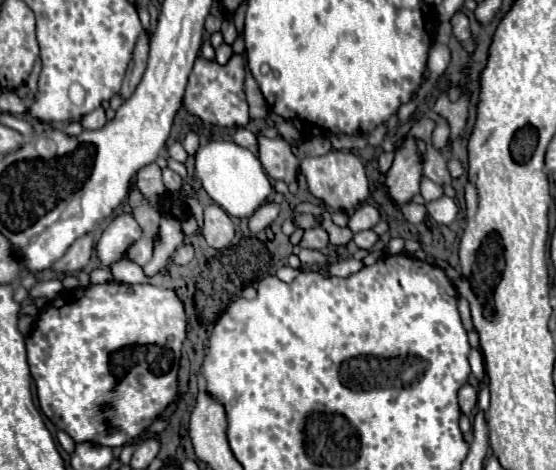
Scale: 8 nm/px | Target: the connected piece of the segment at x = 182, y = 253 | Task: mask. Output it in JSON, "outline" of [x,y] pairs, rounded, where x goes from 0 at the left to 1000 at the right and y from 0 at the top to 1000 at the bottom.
{"outline":[[[326,519],[311,540],[311,557],[315,562],[340,562],[347,553],[347,545],[351,545],[347,523],[344,519]]]}

